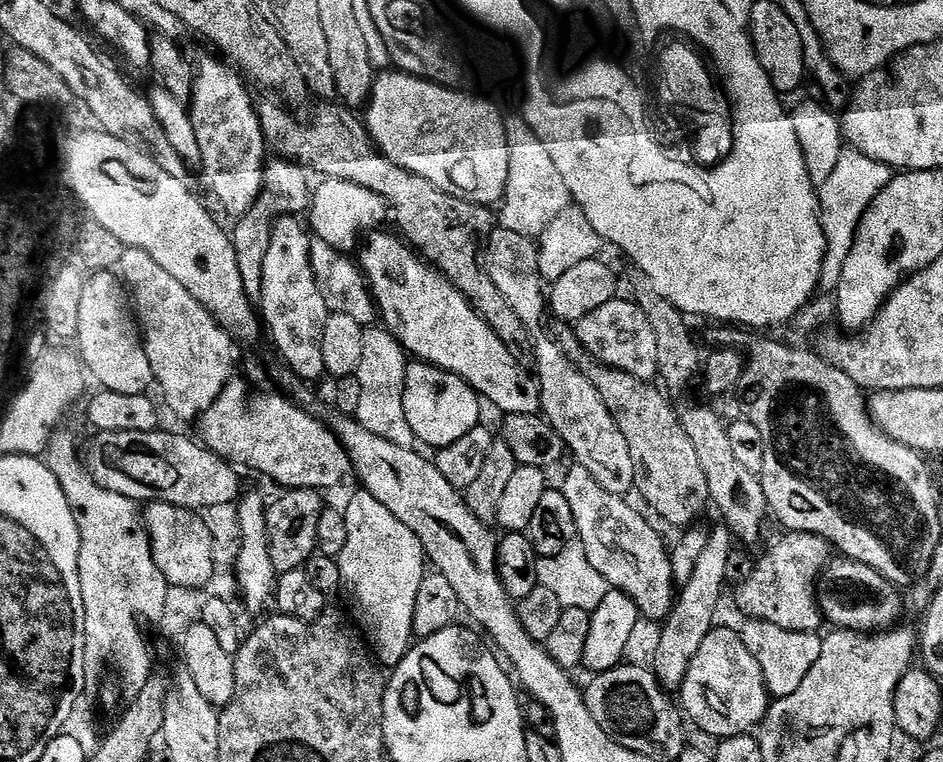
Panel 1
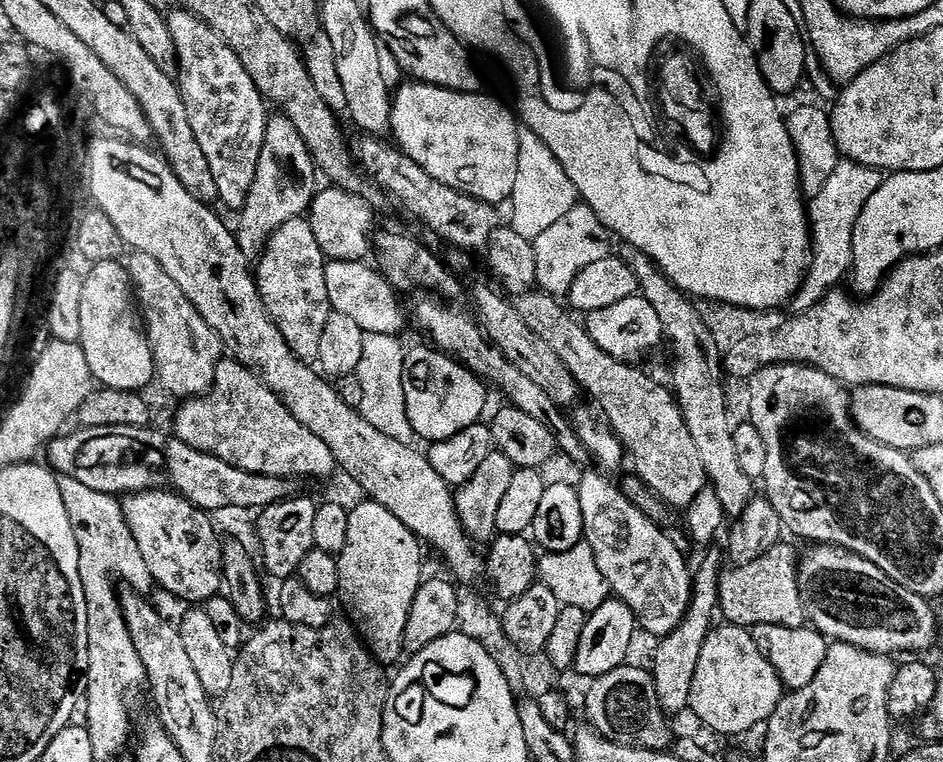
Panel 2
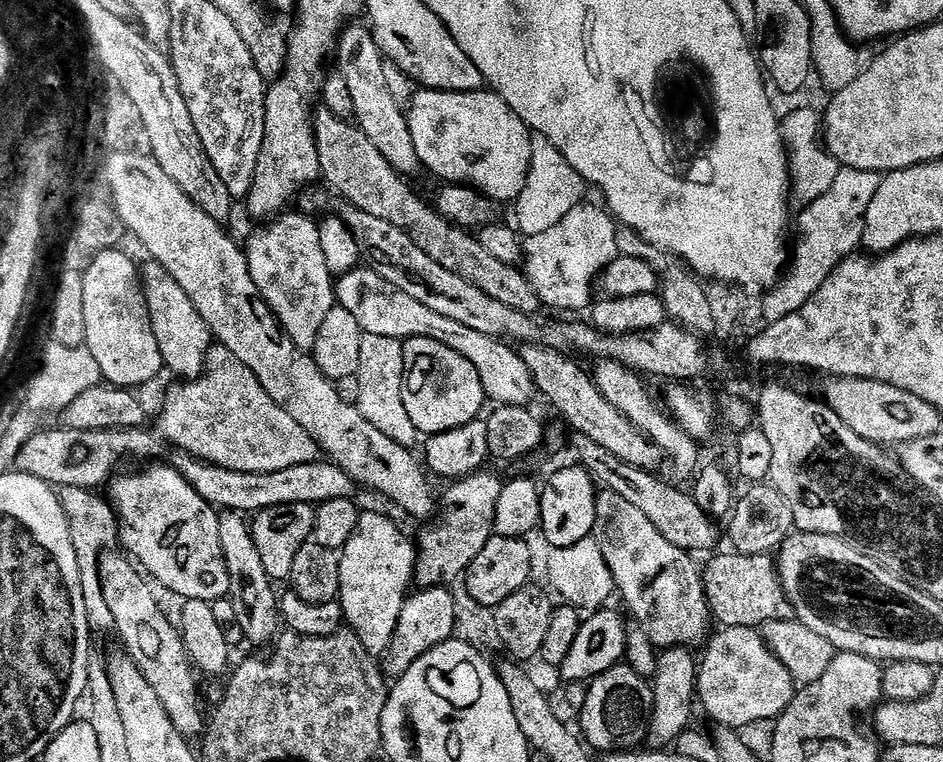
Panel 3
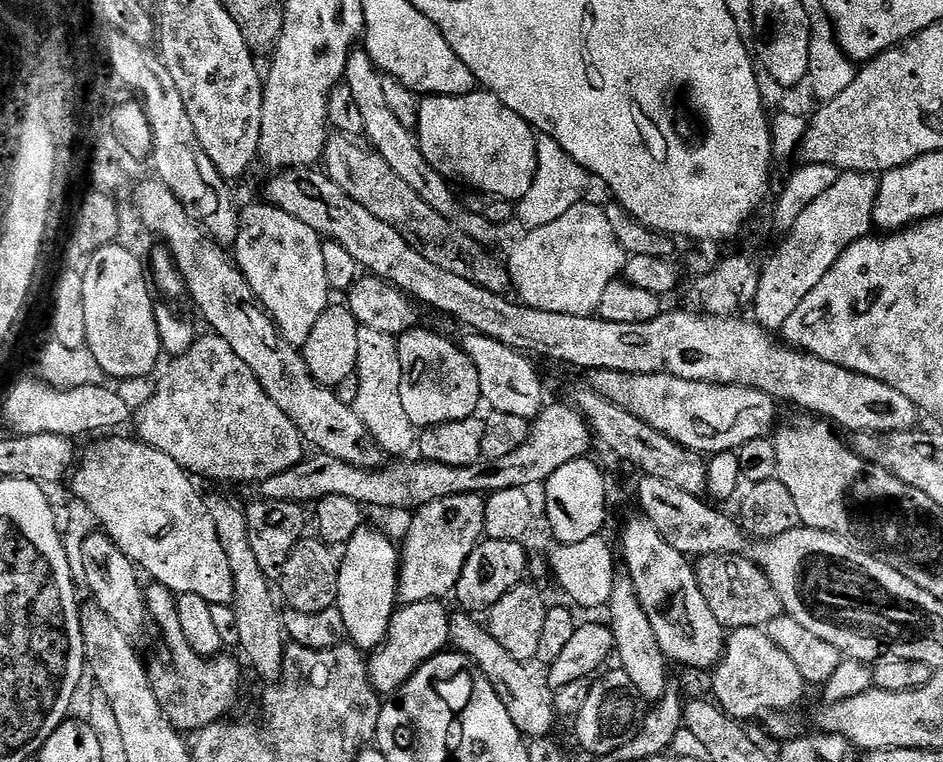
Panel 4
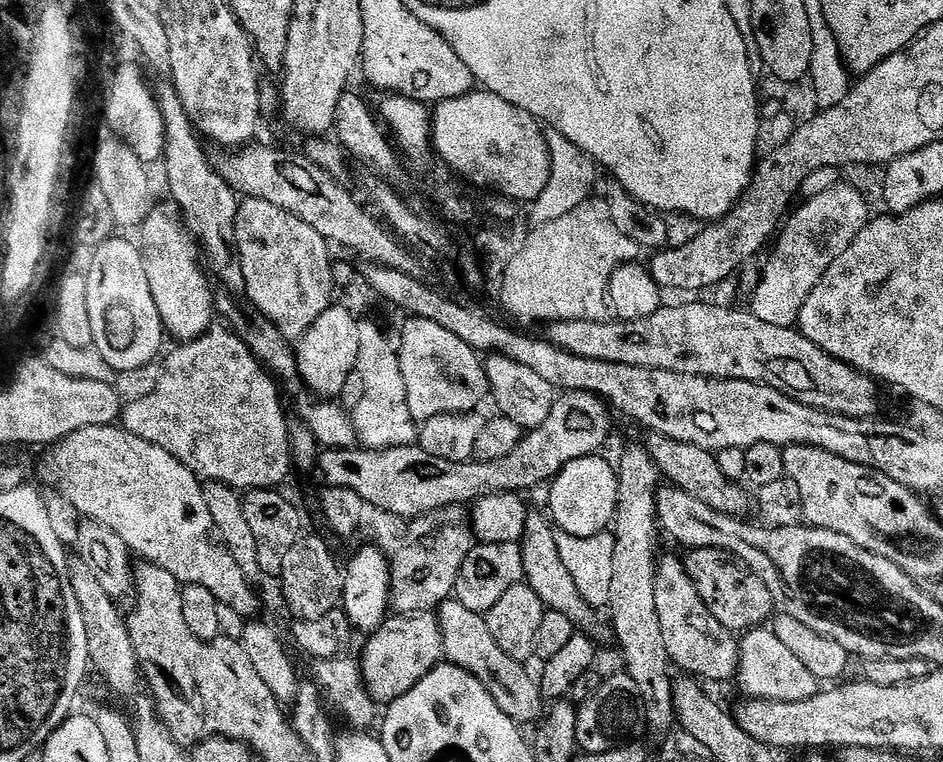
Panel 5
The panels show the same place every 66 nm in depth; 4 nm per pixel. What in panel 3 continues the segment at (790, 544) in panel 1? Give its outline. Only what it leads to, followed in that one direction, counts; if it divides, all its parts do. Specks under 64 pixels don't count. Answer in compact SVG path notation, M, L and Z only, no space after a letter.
M713 555L708 565L703 565L704 593L708 610L717 625L726 628L755 628L766 622L793 619L794 613L780 581L777 561L771 555L762 556Z

